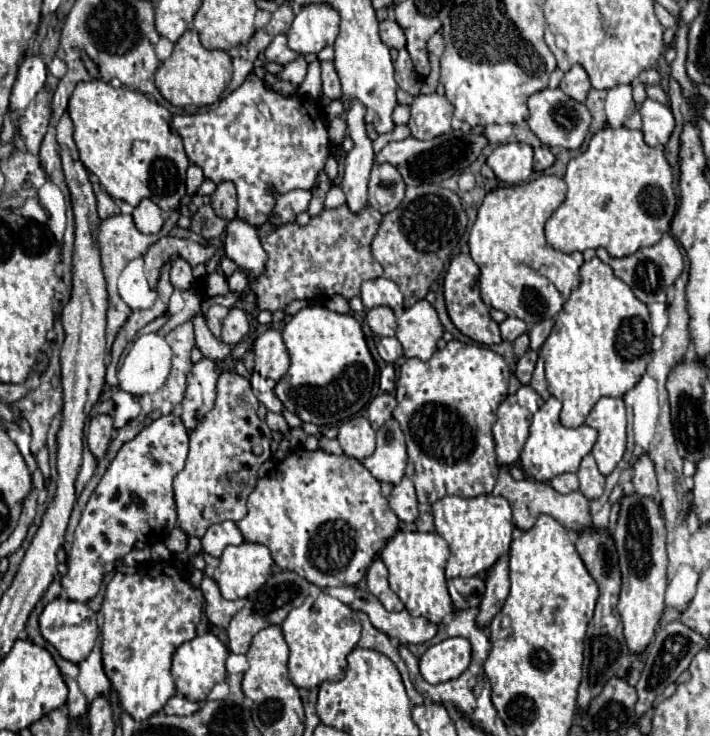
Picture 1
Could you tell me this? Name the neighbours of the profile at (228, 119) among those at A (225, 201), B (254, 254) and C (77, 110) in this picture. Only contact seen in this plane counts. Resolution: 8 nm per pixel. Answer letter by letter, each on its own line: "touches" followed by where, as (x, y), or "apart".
A: touches (235, 191)
B: touches (247, 222)
C: touches (181, 139)

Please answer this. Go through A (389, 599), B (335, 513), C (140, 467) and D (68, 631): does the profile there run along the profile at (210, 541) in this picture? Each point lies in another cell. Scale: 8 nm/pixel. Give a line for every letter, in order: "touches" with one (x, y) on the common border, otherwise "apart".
A: apart
B: touches (240, 531)
C: apart
D: apart

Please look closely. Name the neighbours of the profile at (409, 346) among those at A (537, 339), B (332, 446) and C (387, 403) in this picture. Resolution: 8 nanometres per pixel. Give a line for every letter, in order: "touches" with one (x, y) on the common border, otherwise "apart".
A: apart
B: apart
C: apart

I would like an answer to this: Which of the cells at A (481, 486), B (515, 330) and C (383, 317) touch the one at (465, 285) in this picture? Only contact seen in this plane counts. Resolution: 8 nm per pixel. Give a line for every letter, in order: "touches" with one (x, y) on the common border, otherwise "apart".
A: touches (482, 343)
B: touches (500, 333)
C: apart

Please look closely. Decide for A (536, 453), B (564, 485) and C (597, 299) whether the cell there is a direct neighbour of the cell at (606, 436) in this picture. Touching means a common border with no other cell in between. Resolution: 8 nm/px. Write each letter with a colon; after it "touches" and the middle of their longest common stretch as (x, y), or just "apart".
A: touches (596, 434)
B: apart
C: touches (597, 402)

